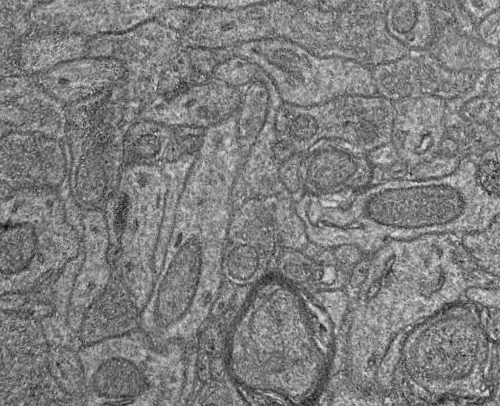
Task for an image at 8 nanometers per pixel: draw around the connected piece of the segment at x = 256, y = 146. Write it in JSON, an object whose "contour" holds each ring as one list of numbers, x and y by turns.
{"contour":[[258,68,254,81,262,82,269,94,267,114,265,122,251,148,251,151,245,162,241,165,241,175,249,187,251,198,260,198,264,201,274,201,282,195,286,195,286,187,279,178,279,168,282,162,279,162,273,153,273,147,279,141,276,132,276,115,283,100,277,90,272,78,261,68]]}

